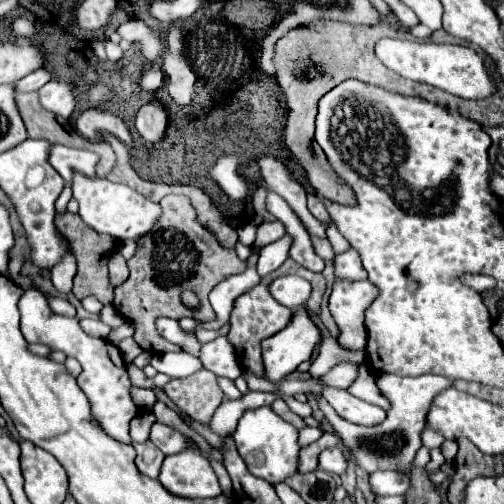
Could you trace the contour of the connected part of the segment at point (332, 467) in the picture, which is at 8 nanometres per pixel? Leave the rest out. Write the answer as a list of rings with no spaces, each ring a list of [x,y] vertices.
[[[326,448],[318,456],[318,468],[330,474],[342,474],[346,470],[346,458],[338,448]]]

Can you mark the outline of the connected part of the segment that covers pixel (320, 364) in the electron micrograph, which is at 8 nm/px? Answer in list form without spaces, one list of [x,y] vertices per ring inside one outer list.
[[[322,338],[322,346],[320,346],[320,354],[318,358],[312,362],[310,366],[310,376],[320,376],[322,372],[328,372],[336,362],[354,362],[362,363],[365,361],[366,353],[364,349],[358,351],[342,350],[336,338]]]

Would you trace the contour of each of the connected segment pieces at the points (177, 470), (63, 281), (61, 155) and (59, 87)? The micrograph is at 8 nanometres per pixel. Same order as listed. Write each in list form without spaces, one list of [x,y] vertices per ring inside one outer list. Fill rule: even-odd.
[[[194,446],[180,454],[166,456],[158,482],[170,494],[182,498],[216,498],[222,494],[210,462],[204,462],[202,456],[194,452]]]
[[[68,246],[68,254],[64,252],[62,254],[62,260],[50,270],[50,278],[52,278],[52,284],[54,288],[60,292],[60,294],[68,294],[72,290],[72,278],[76,276],[76,270],[78,270],[78,264],[76,264],[76,258],[74,258],[74,252],[72,248]]]
[[[52,146],[50,152],[50,164],[60,172],[60,176],[70,184],[74,170],[84,176],[96,176],[96,164],[98,154],[78,148],[66,148],[66,146]]]
[[[50,80],[40,90],[40,102],[46,110],[50,110],[62,118],[70,118],[70,114],[76,108],[76,84]]]

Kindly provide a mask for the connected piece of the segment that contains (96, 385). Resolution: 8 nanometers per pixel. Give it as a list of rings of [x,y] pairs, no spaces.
[[[28,290],[20,300],[22,314],[22,334],[28,342],[40,342],[50,346],[52,350],[62,350],[66,356],[74,356],[82,364],[82,374],[78,376],[78,386],[88,396],[92,404],[94,418],[114,440],[128,444],[128,428],[130,420],[136,416],[136,404],[130,398],[130,380],[126,374],[126,364],[122,354],[114,354],[110,350],[110,342],[102,338],[92,338],[82,332],[76,318],[66,318],[50,312],[46,298],[38,290]]]

